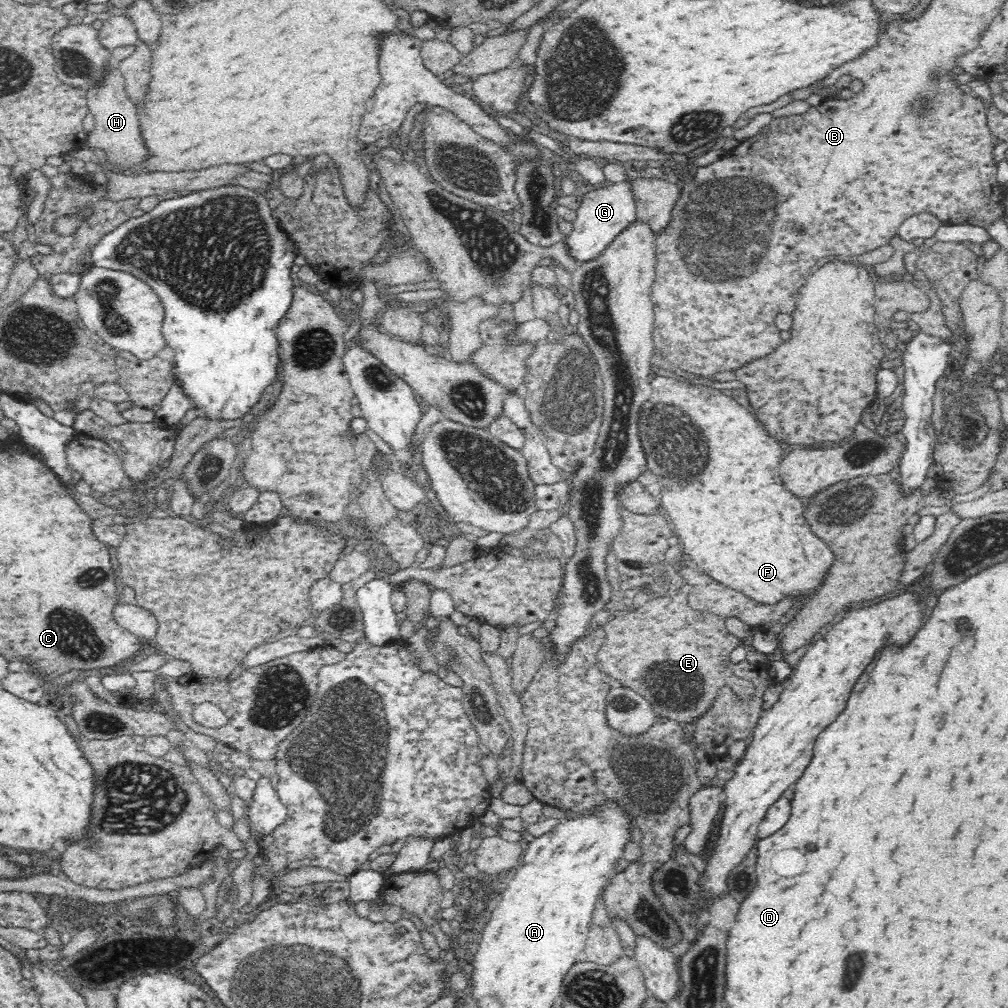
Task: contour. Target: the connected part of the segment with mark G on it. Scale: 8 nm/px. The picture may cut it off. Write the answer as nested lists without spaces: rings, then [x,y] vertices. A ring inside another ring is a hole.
[[[618,162],[608,163],[603,173],[612,186],[600,190],[586,191],[577,208],[573,230],[564,238],[565,250],[578,264],[596,260],[611,245],[611,242],[628,226],[636,216],[636,205],[629,187],[627,167]]]

